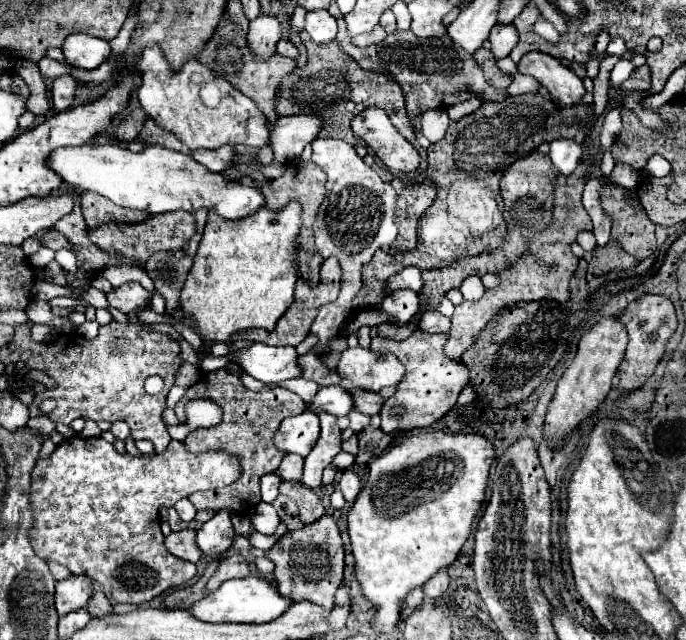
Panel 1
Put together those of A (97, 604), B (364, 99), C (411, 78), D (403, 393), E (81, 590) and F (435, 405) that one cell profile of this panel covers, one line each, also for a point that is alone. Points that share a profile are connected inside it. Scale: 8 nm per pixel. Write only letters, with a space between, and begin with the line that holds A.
A
B
C
D F
E

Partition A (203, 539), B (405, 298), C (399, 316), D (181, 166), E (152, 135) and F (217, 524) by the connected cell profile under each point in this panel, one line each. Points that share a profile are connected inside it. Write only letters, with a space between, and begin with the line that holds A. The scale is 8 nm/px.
A F
B C
D
E

